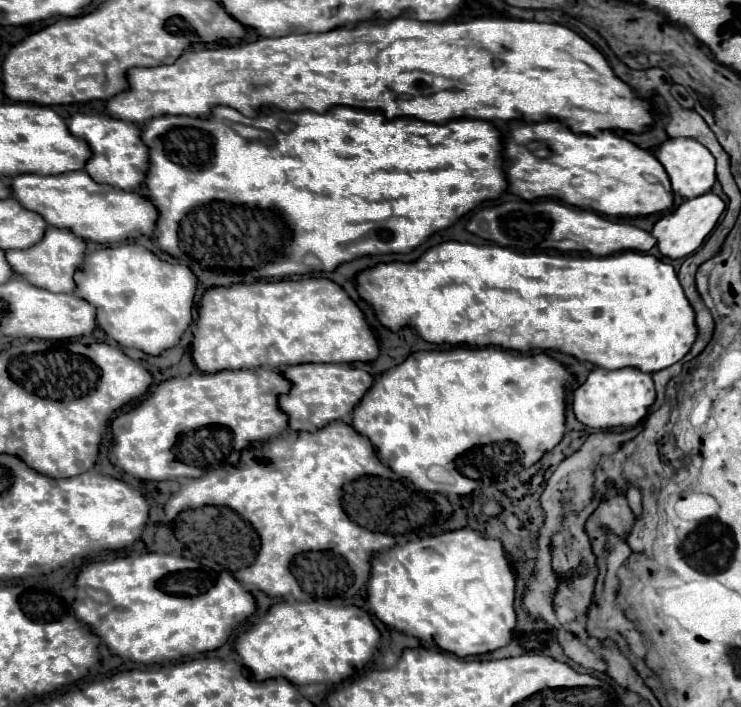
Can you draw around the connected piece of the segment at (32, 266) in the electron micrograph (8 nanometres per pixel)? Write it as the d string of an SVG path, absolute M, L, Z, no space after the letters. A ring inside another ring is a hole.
M47 227L43 239L29 249L5 251L5 259L15 275L19 275L21 279L29 279L29 283L33 283L35 287L45 287L47 291L61 291L61 293L73 293L75 289L73 273L81 265L83 257L85 257L85 241L75 237L71 231L57 227Z

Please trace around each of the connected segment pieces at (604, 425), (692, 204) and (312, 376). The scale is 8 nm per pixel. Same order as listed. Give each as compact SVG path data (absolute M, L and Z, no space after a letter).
M597 367L587 375L585 383L573 391L575 417L583 425L593 429L611 429L621 425L633 427L645 417L653 401L655 401L655 387L653 387L651 375L635 367L625 367L617 371L607 371Z
M705 193L695 199L683 201L677 209L671 209L669 213L663 213L653 223L653 229L651 229L651 235L657 239L657 247L659 247L661 255L665 255L669 259L681 259L681 257L691 255L711 233L711 229L719 221L723 209L725 209L725 203L715 193Z
M293 365L283 371L283 377L291 383L291 389L287 395L279 397L279 409L289 417L291 429L295 421L305 421L307 431L321 429L335 419L347 417L373 385L373 377L367 371L349 365Z

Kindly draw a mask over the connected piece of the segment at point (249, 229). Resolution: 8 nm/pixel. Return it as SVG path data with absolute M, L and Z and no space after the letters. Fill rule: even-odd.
M225 107L225 121L239 121L245 125L253 125L259 129L267 129L275 135L277 143L269 145L263 141L249 141L239 137L231 127L227 127L221 119L197 119L189 115L163 115L155 117L143 125L141 139L149 147L149 171L143 181L143 195L157 207L159 219L155 223L155 241L163 253L175 257L179 263L199 269L211 269L215 273L229 273L229 275L251 275L251 277L277 277L285 279L291 275L305 275L305 273L329 273L337 265L353 261L363 255L379 255L379 253L411 253L417 245L427 241L433 233L451 227L459 217L463 217L483 204L483 201L496 200L505 189L507 179L503 171L501 159L501 135L499 131L487 123L477 119L455 119L447 123L425 123L411 117L401 119L387 119L373 111L361 111L351 107L333 107L327 113L315 111L263 111L263 117L249 119L235 109ZM281 123L293 123L293 129L287 133L281 131Z

